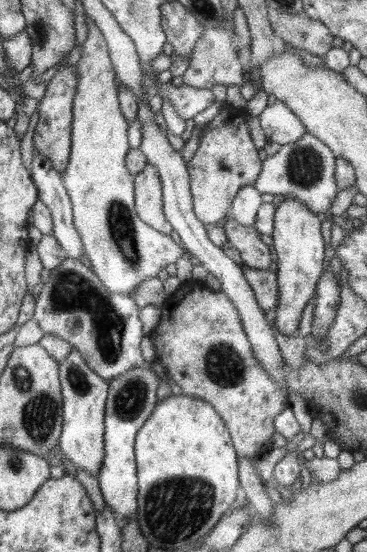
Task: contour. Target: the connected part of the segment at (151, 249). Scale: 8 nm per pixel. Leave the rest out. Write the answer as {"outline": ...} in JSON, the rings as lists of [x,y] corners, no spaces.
{"outline":[[[87,19],[89,30],[87,40],[82,45],[83,55],[76,64],[77,90],[72,106],[72,135],[68,167],[62,172],[63,184],[70,196],[73,222],[80,234],[85,256],[89,258],[91,270],[98,276],[111,295],[133,296],[140,282],[157,277],[161,268],[176,263],[187,249],[182,249],[170,235],[164,235],[145,224],[137,214],[134,205],[134,175],[126,167],[125,156],[129,153],[128,120],[123,116],[117,95],[115,72],[110,60],[108,46],[95,23]]]}

